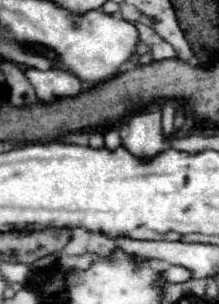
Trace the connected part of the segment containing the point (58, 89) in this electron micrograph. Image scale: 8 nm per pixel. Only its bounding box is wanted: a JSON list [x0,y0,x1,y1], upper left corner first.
[28,69,82,103]

